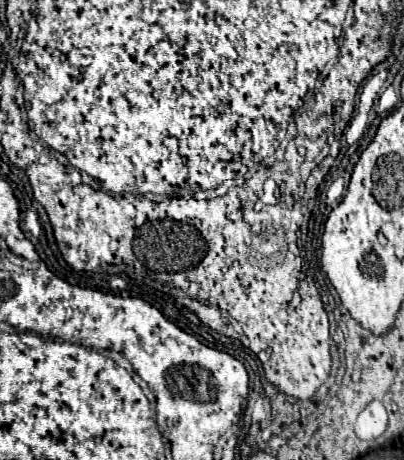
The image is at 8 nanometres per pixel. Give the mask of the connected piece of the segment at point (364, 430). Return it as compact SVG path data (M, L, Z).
M379 400L371 402L355 422L355 434L361 440L375 440L385 432L385 428L387 428L387 412L383 402Z

